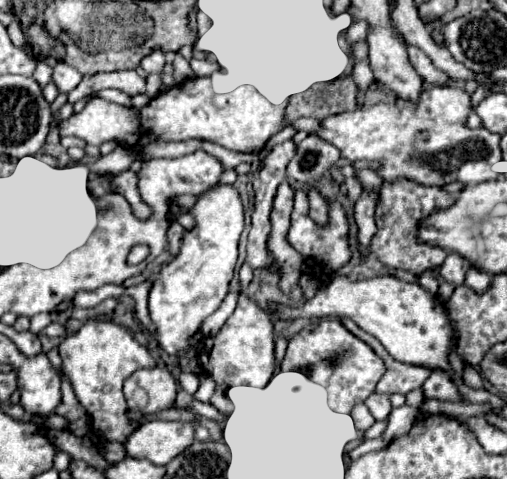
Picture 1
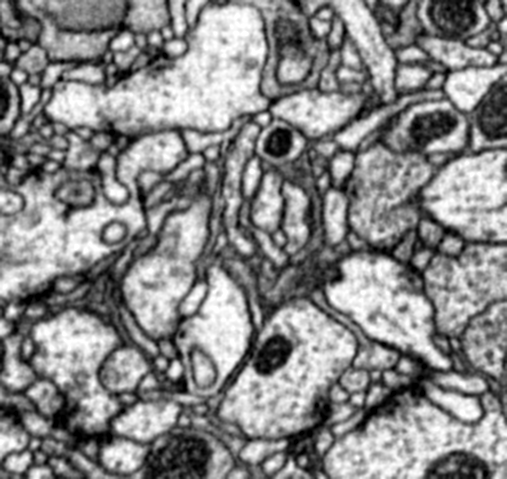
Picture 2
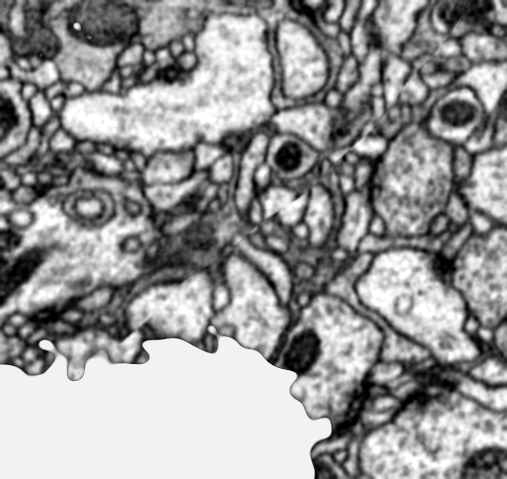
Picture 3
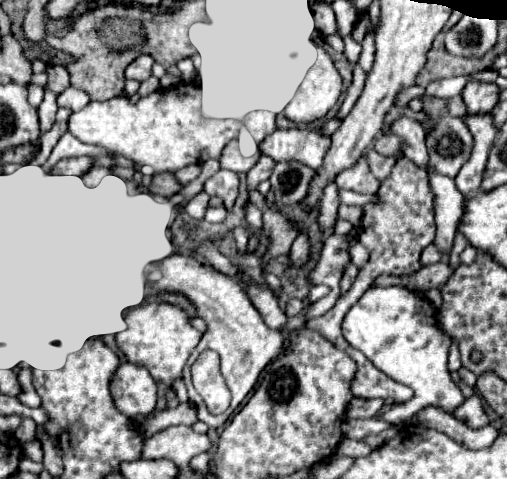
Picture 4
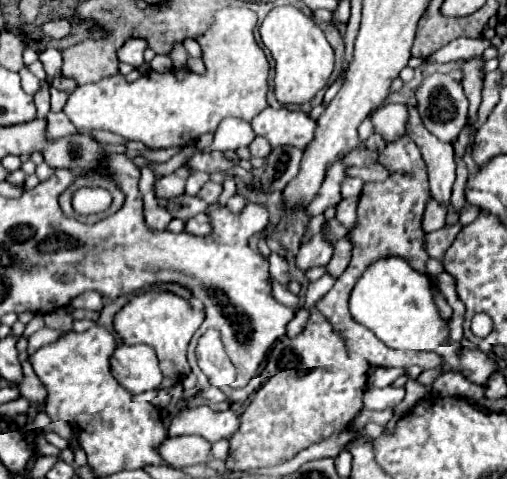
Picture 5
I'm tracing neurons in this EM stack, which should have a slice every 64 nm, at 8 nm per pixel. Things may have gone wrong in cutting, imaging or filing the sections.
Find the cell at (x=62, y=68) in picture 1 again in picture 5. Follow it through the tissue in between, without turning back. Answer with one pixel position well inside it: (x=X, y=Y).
(x=51, y=60)

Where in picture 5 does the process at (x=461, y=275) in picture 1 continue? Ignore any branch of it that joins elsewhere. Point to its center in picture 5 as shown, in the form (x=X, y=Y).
(x=439, y=156)

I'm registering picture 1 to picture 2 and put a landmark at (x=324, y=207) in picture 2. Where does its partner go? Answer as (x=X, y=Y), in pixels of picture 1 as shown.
(x=351, y=231)

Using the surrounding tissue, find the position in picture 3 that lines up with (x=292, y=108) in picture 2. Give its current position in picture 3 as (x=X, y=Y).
(x=302, y=117)

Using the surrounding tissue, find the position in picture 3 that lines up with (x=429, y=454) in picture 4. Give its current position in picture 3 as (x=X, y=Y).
(x=451, y=416)

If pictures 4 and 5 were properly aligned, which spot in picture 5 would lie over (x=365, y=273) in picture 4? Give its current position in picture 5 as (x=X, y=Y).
(x=364, y=246)

